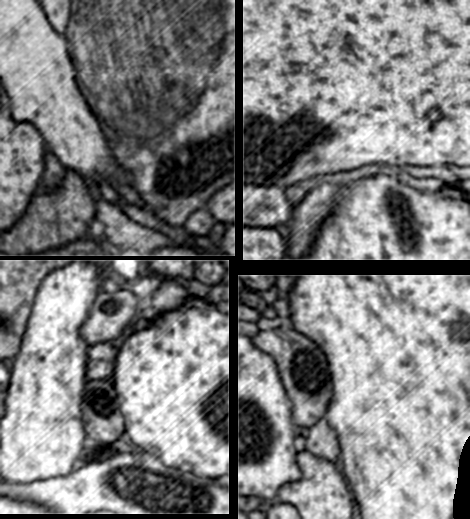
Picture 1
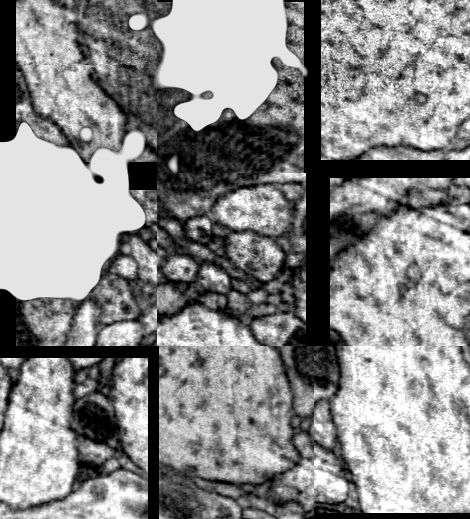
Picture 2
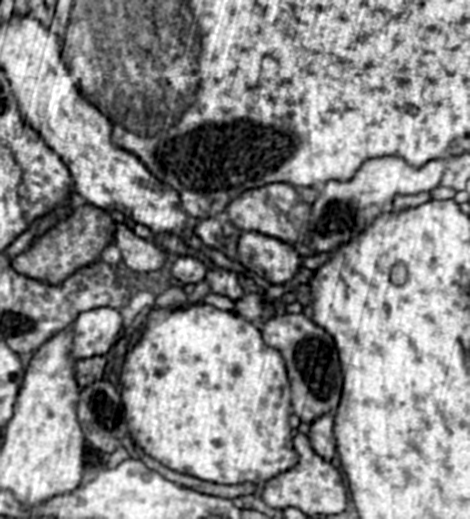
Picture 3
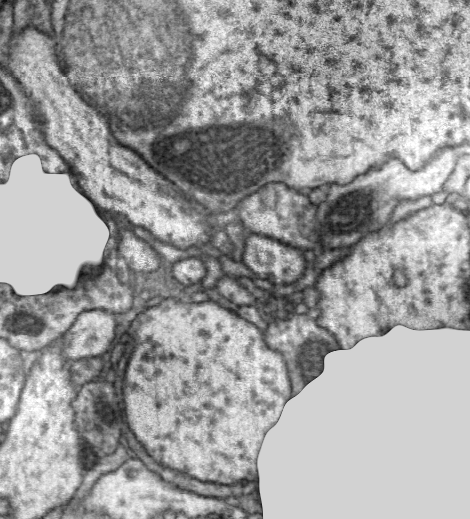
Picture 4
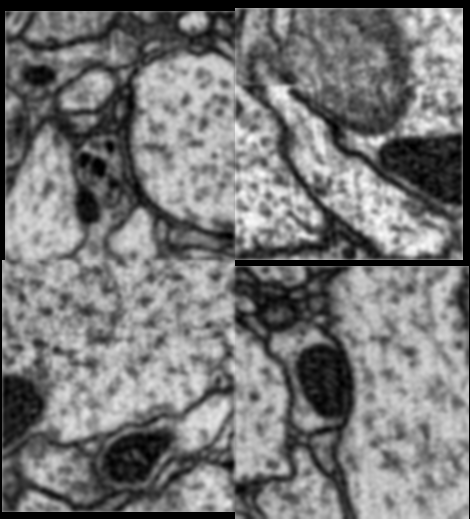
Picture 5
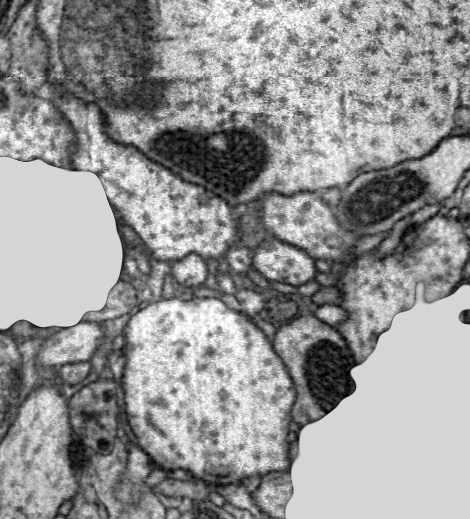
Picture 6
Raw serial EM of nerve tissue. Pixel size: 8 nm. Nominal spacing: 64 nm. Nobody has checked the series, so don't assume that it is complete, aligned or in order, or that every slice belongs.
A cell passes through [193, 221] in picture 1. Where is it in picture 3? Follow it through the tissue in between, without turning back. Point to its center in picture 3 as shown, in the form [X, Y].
[210, 232]

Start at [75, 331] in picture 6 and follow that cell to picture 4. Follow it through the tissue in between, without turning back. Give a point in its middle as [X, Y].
[92, 336]

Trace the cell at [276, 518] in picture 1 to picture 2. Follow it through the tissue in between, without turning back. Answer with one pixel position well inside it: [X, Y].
[292, 516]

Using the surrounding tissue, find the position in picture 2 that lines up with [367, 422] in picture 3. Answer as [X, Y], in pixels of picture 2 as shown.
[367, 415]

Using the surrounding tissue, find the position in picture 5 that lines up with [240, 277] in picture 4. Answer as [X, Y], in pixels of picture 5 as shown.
[238, 283]

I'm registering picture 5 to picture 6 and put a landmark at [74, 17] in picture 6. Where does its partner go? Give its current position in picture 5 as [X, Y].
[301, 25]

